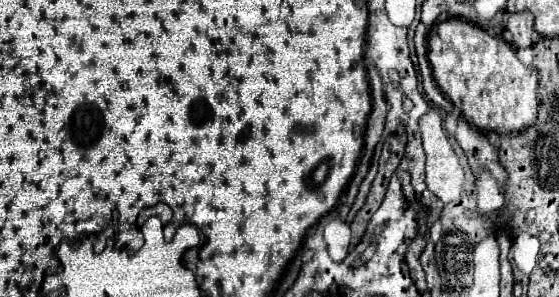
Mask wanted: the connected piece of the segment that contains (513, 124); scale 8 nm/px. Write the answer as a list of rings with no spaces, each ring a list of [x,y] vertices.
[[[451,18],[439,24],[435,36],[431,34],[427,56],[437,86],[473,128],[485,134],[509,134],[523,132],[535,124],[539,106],[537,72],[533,66],[525,66],[503,38],[491,36],[465,20]]]

